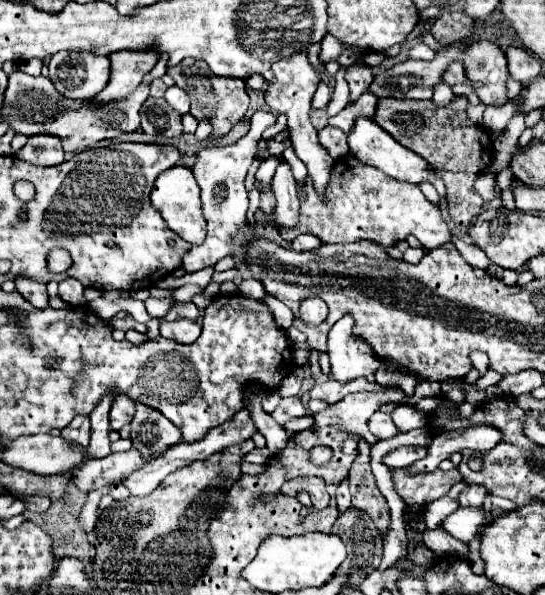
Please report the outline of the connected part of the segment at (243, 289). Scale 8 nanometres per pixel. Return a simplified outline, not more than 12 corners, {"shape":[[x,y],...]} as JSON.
{"shape":[[254,278],[242,280],[238,292],[264,300],[266,290]]}

